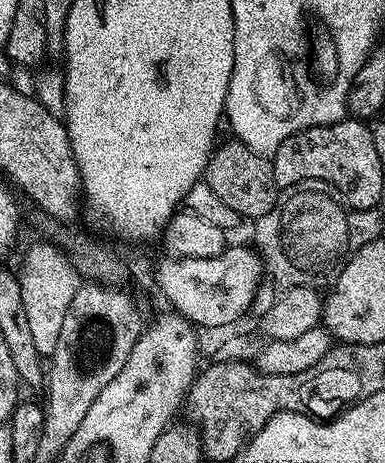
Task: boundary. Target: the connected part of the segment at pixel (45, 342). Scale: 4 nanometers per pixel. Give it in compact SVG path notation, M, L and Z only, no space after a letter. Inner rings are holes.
M57 242L34 243L22 259L22 271L17 272L20 281L20 297L24 297L24 310L28 326L38 354L43 357L53 355L56 337L60 337L60 325L64 325L64 313L72 305L80 286L78 270L72 265L70 256L58 246Z

